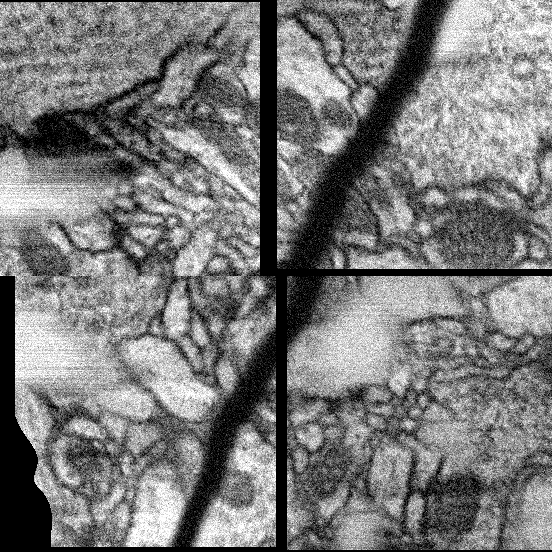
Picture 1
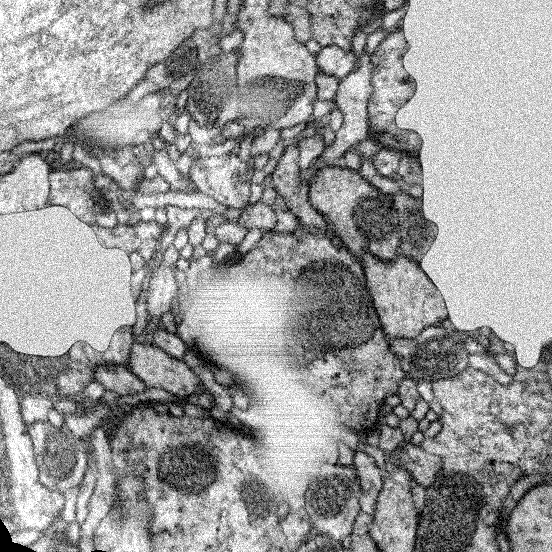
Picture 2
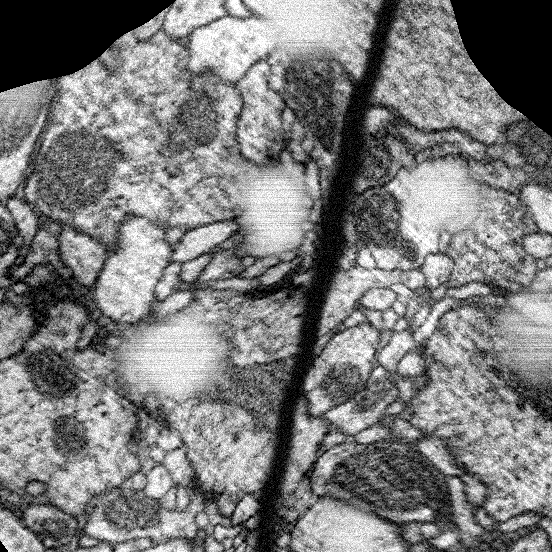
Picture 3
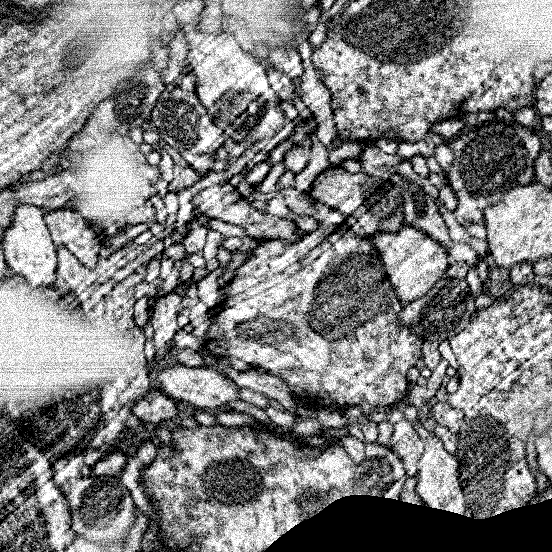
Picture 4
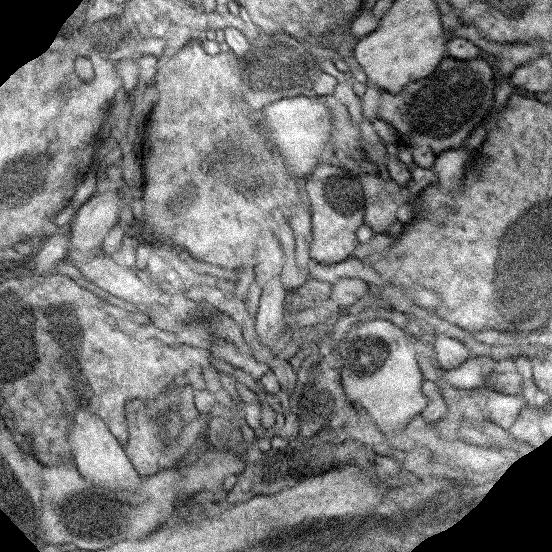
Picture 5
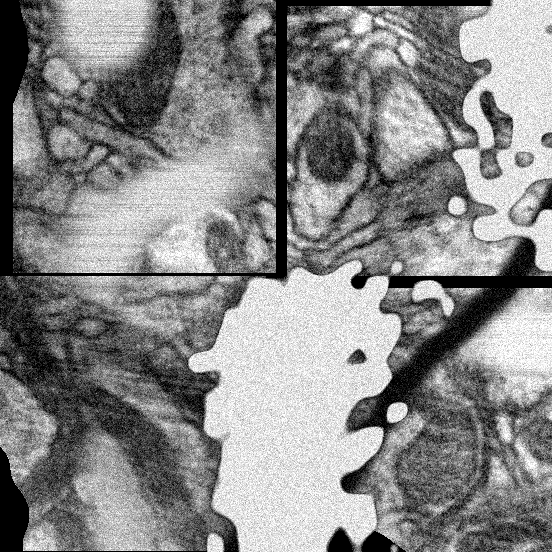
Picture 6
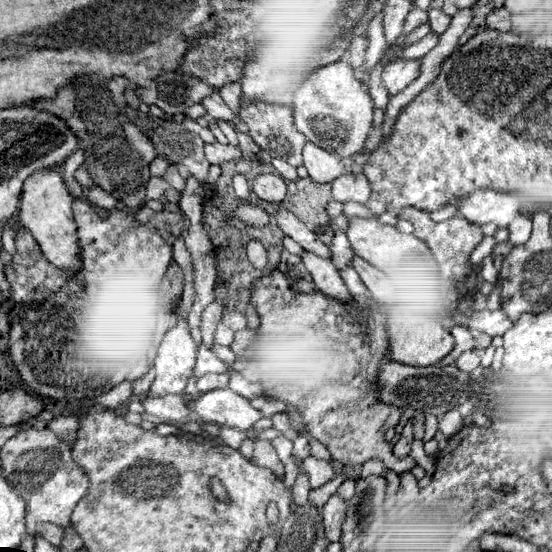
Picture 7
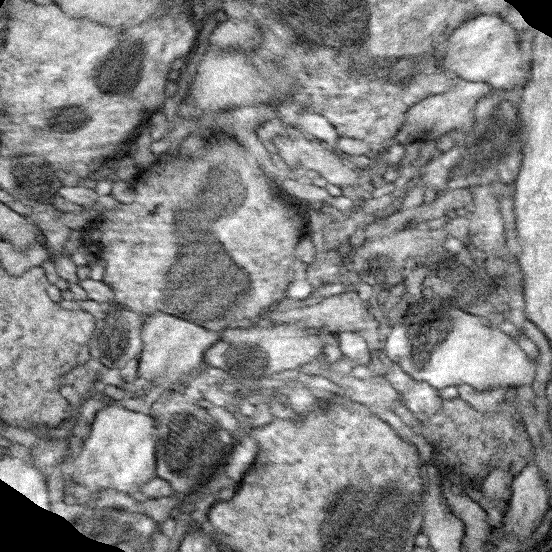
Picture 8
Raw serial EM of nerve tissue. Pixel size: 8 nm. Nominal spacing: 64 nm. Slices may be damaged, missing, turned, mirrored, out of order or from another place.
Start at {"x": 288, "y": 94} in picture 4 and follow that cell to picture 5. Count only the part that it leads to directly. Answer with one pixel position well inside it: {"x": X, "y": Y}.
{"x": 426, "y": 357}

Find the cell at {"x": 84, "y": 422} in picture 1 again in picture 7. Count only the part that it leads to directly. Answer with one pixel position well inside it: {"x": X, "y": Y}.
{"x": 11, "y": 405}

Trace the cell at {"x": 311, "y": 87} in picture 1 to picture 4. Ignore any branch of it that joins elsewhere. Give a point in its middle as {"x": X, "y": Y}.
{"x": 233, "y": 86}

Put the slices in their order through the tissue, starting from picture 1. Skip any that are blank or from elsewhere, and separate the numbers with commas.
1, 3, 8, 2, 4, 5, 6, 7

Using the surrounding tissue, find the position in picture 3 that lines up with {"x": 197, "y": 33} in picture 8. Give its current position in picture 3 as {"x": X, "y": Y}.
{"x": 73, "y": 300}

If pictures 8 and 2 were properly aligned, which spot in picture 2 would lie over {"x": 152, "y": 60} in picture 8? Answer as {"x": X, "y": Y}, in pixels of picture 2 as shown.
{"x": 173, "y": 437}

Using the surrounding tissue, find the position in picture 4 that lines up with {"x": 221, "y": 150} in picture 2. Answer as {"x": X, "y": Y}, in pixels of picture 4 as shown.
{"x": 207, "y": 171}

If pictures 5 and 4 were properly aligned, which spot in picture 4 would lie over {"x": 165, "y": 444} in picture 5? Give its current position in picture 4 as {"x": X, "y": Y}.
{"x": 82, "y": 219}

